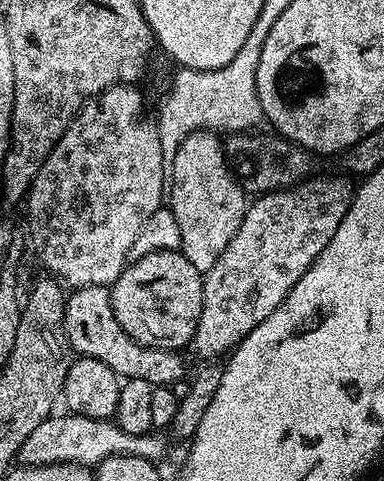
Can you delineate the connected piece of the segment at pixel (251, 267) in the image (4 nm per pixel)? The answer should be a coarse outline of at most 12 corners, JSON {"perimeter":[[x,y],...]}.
{"perimeter":[[311,174],[249,204],[202,281],[214,361],[286,299],[355,184]]}

